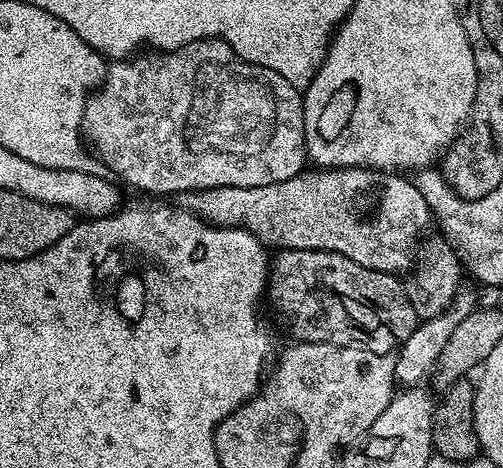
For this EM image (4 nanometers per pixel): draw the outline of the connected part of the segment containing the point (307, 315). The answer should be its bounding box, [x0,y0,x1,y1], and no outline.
[265,249,421,355]

